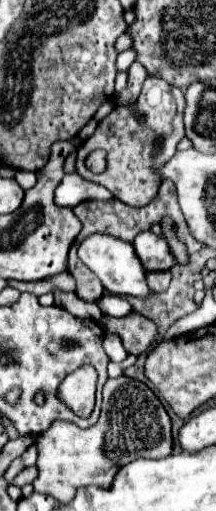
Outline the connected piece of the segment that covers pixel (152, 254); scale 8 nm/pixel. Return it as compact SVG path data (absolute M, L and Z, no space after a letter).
M144 231L132 241L132 245L134 245L138 259L142 261L146 271L168 271L168 269L172 269L174 255L172 255L164 237L154 235L152 231Z

